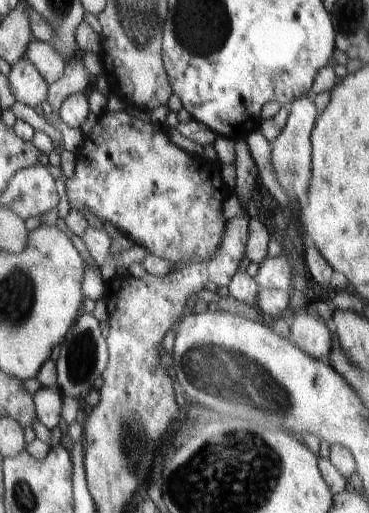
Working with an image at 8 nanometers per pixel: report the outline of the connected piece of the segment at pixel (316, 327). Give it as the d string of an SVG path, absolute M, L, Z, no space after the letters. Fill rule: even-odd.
M312 309L307 313L294 313L288 337L290 343L315 360L325 359L330 351L332 330Z

